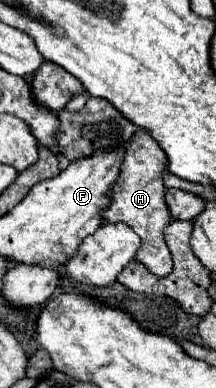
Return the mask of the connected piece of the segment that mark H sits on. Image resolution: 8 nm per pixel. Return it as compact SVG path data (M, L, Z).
M137 130L131 138L131 144L125 154L125 162L121 168L121 178L115 188L113 206L105 212L105 222L125 222L141 236L141 248L137 250L137 260L143 262L153 274L167 276L173 270L173 260L169 246L165 244L163 230L175 218L169 214L169 206L165 202L165 184L163 174L167 170L167 154L155 142L155 138L147 130Z

